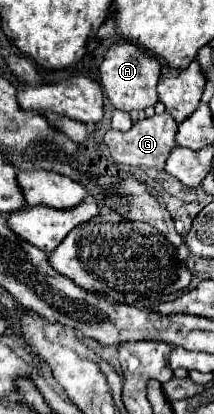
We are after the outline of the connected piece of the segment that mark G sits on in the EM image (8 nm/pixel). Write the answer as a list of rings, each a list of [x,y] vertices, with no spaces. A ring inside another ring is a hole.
[[[162,113],[162,115],[154,115],[150,119],[140,119],[132,125],[130,131],[106,131],[104,135],[104,143],[112,155],[112,159],[116,163],[124,165],[138,165],[138,167],[154,167],[154,169],[164,169],[164,161],[168,157],[168,153],[176,147],[176,141],[174,141],[174,135],[176,135],[176,121],[168,115],[168,113]]]

